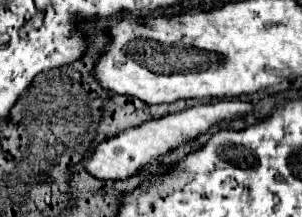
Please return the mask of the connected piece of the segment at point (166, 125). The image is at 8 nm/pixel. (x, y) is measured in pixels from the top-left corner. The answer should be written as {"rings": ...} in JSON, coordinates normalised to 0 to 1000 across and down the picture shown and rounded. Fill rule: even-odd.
{"rings":[[[719,461],[719,470],[692,470],[692,479],[646,479],[632,498],[566,516],[566,525],[546,525],[513,553],[487,553],[460,581],[414,590],[414,599],[387,608],[381,627],[348,636],[315,682],[315,700],[268,756],[295,802],[308,802],[328,829],[414,829],[414,820],[454,802],[493,737],[526,728],[533,710],[560,700],[566,682],[579,682],[586,664],[599,664],[613,645],[652,636],[699,571],[712,571],[725,553],[772,553],[778,535],[818,525],[831,507],[838,507],[838,488],[825,470],[791,470],[791,461]]]}

